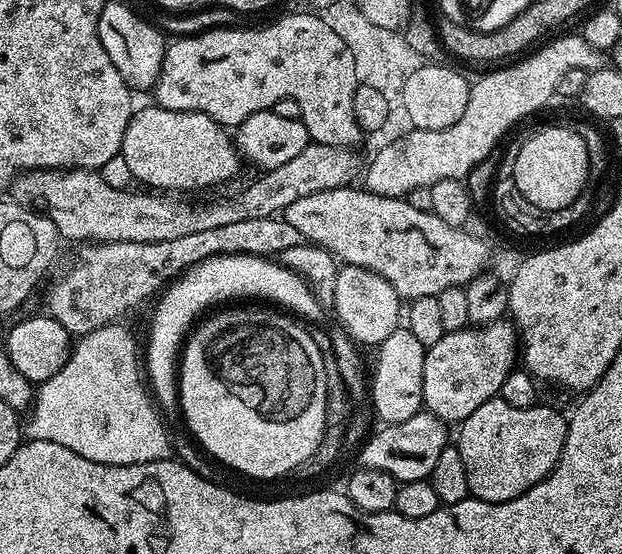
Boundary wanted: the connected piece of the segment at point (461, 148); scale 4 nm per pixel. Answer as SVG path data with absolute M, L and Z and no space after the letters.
M580 34L553 40L523 55L517 62L495 67L490 70L495 72L480 77L478 81L475 79L470 85L468 106L464 106L460 122L452 122L452 126L444 130L413 130L390 146L375 151L374 161L371 164L369 161L364 168L365 187L381 196L405 198L417 187L430 188L441 180L462 180L476 162L499 147L498 139L513 124L520 123L525 116L540 111L550 99L555 99L558 83L566 72L573 67L587 70L603 67L603 53Z

